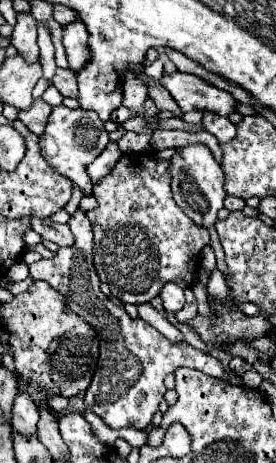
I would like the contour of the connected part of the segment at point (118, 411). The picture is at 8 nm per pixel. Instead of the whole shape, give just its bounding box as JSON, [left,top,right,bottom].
[29,209,259,429]

